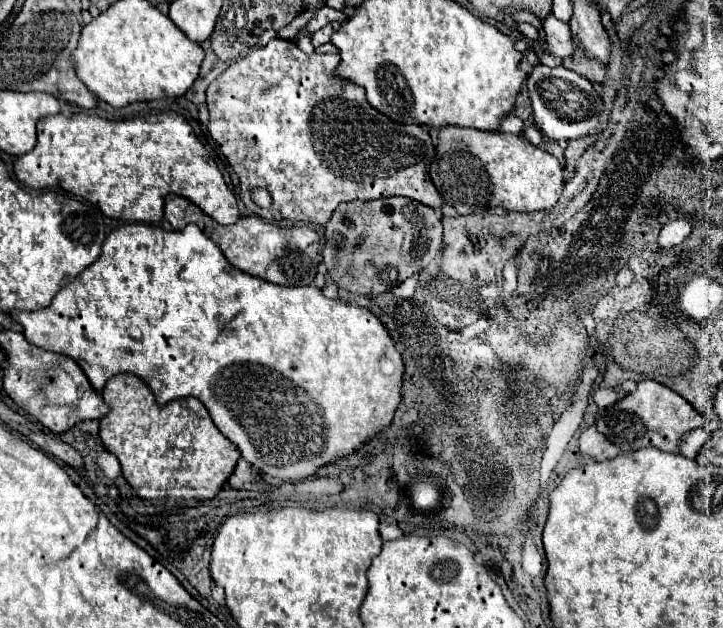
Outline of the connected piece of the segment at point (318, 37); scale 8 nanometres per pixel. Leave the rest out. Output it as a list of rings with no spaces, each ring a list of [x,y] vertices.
[[[327,24],[327,26],[321,28],[321,30],[317,30],[317,32],[313,34],[313,46],[319,48],[319,46],[327,44],[327,42],[331,40],[331,34],[333,34],[333,26],[331,26],[331,24]]]

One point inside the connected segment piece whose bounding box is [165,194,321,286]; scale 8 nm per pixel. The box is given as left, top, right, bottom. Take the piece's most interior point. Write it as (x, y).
(286, 256)

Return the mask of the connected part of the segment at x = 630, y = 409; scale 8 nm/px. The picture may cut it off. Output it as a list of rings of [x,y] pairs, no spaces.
[[[641,380],[637,392],[627,394],[623,400],[597,414],[597,430],[623,452],[635,452],[645,446],[655,446],[659,450],[679,454],[683,436],[695,428],[705,426],[705,422],[707,420],[685,398],[655,380]]]

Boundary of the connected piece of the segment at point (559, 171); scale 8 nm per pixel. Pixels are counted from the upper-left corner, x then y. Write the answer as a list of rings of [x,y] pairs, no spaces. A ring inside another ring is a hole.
[[[445,126],[439,130],[437,156],[431,164],[431,180],[443,200],[459,214],[485,212],[493,206],[515,212],[547,210],[557,204],[565,186],[563,166],[559,160],[533,146],[523,136],[481,132],[459,126]]]

